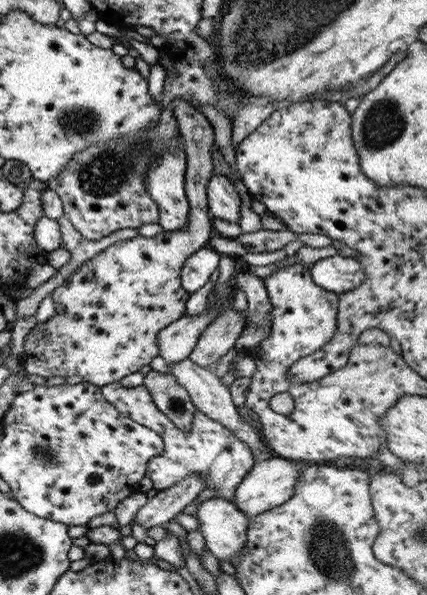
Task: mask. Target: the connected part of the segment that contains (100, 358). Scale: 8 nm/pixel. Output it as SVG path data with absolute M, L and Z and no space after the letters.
M175 99L173 116L176 119L178 132L183 137L185 155L184 193L189 204L187 225L181 230L165 231L153 237L135 236L128 240L118 241L103 251L84 261L52 293L53 303L61 305L63 311L35 324L23 338L23 352L20 363L25 373L39 377L69 377L79 375L85 382L97 387L112 384L129 373L135 373L157 357L157 333L163 327L186 315L185 301L189 294L181 288L180 271L183 262L197 249L206 247L211 233L209 223L208 201L205 185L213 175L213 160L210 148L214 145L213 130L209 121L189 103Z

